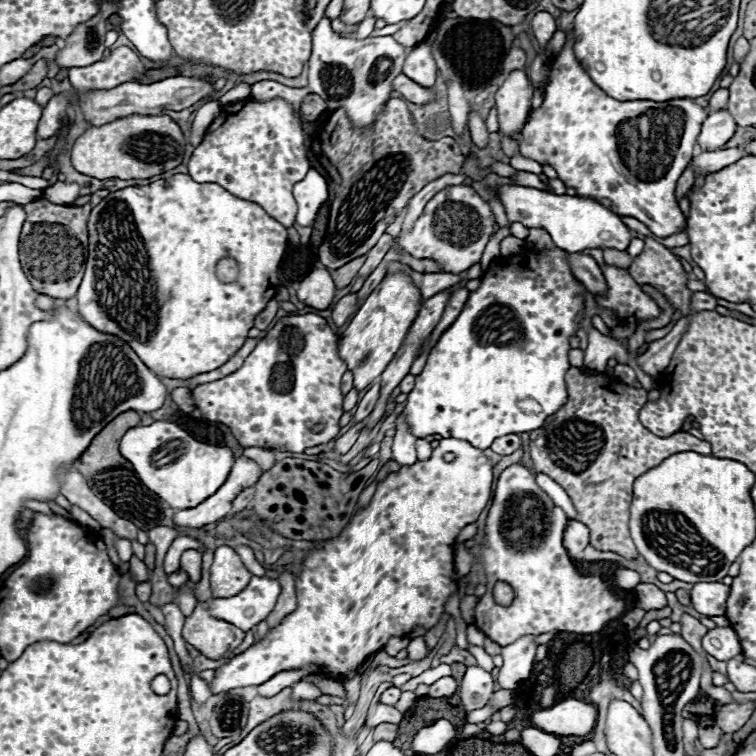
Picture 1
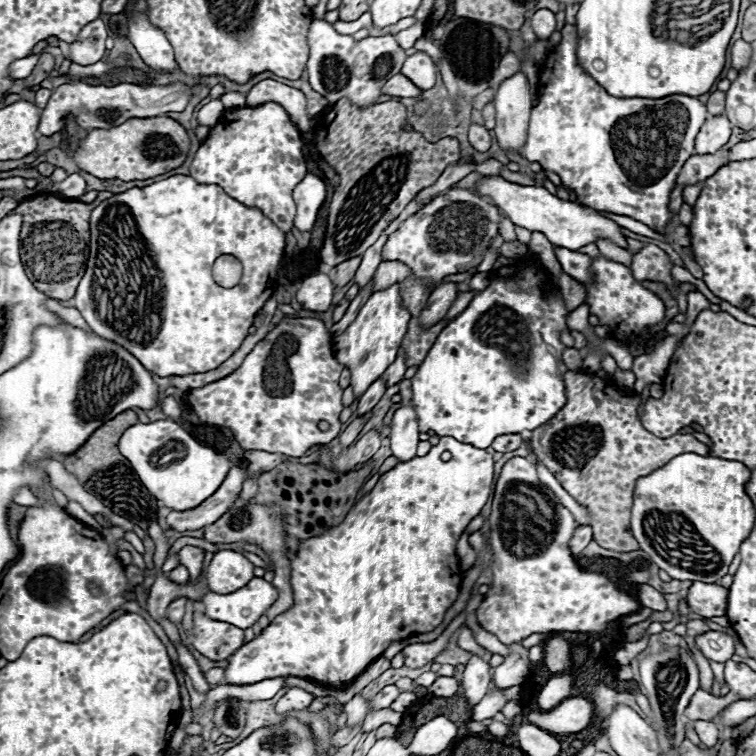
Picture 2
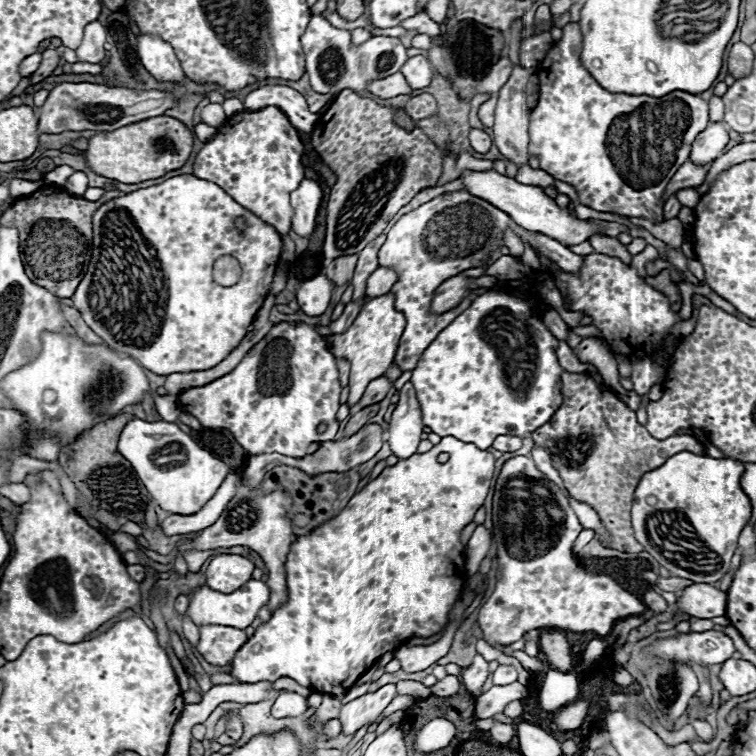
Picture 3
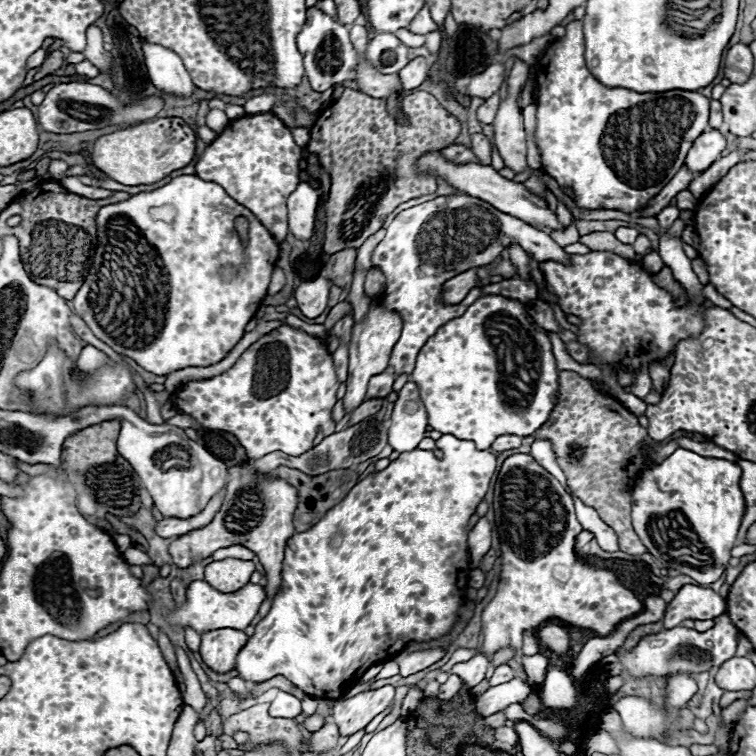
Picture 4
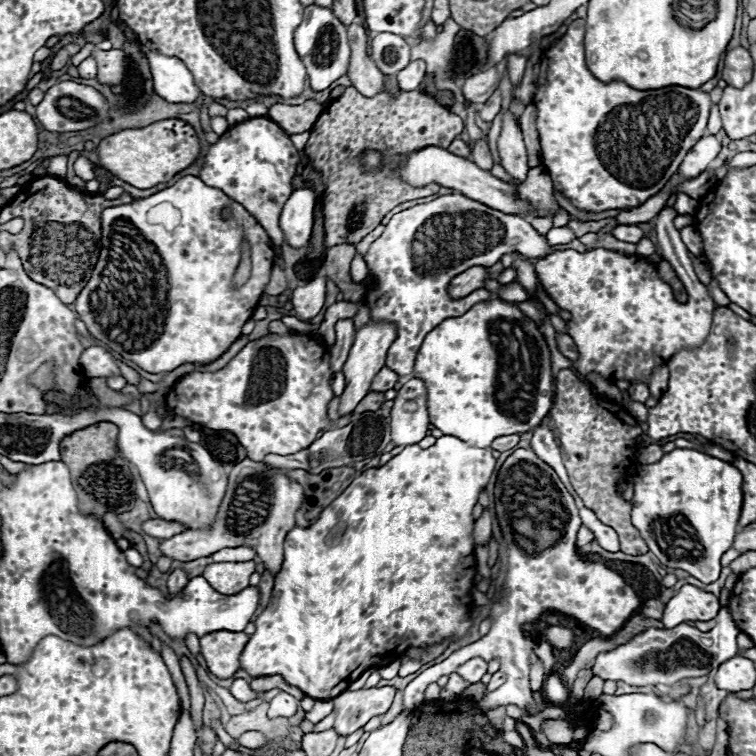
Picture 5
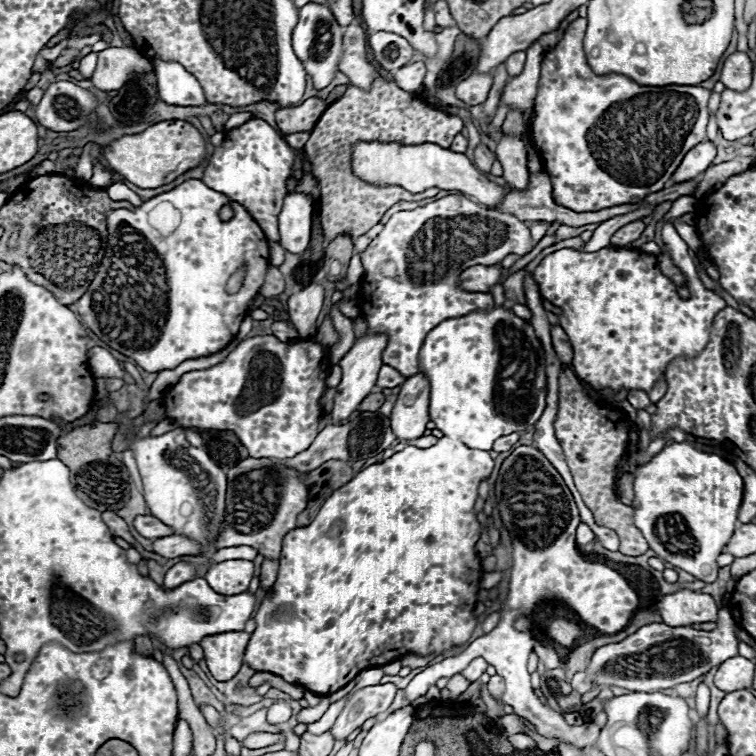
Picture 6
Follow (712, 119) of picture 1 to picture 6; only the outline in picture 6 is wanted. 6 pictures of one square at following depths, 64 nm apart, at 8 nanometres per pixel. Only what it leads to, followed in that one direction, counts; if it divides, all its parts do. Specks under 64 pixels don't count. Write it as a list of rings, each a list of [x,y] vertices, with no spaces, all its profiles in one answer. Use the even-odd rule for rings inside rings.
[[[704,140],[700,144],[696,144],[682,160],[682,164],[678,166],[678,170],[674,172],[674,180],[676,182],[686,182],[696,178],[698,174],[702,174],[708,166],[712,166],[716,156],[716,144],[710,140]]]

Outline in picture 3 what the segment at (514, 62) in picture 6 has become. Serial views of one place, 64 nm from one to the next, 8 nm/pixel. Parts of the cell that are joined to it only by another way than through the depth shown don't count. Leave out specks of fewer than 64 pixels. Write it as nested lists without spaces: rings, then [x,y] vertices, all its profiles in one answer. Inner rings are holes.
[[[516,66],[508,82],[500,88],[498,92],[498,104],[496,104],[496,122],[494,122],[494,144],[498,150],[506,156],[506,160],[514,162],[516,166],[522,166],[528,162],[528,112],[530,108],[526,106],[526,82],[528,82],[528,72],[522,66]]]

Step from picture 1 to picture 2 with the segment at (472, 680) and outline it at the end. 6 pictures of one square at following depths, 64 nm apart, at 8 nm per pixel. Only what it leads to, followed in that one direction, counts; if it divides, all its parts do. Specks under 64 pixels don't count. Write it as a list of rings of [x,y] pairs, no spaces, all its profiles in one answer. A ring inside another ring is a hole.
[[[472,656],[462,676],[462,688],[464,688],[466,702],[470,706],[476,706],[490,692],[490,682],[492,682],[490,666],[482,662],[478,656]]]

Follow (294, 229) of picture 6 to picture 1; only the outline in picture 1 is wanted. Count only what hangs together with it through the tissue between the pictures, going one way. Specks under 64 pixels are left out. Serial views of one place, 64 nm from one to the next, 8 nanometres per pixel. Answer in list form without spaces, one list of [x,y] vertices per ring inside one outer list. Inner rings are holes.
[[[314,168],[308,170],[306,178],[294,186],[294,198],[298,202],[296,222],[302,226],[310,226],[320,210],[320,206],[328,200],[328,184],[326,178]]]

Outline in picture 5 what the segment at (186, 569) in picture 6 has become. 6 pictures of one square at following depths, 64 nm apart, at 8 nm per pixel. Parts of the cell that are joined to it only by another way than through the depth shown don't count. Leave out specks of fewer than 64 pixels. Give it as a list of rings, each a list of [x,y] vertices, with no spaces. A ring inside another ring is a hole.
[[[174,570],[168,578],[168,590],[172,596],[178,596],[186,584],[188,584],[188,578],[184,570]]]

